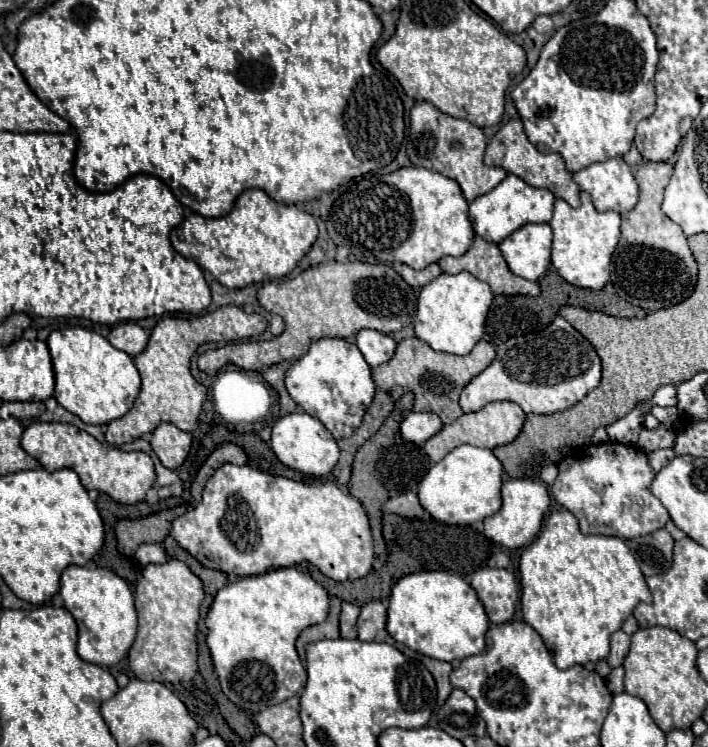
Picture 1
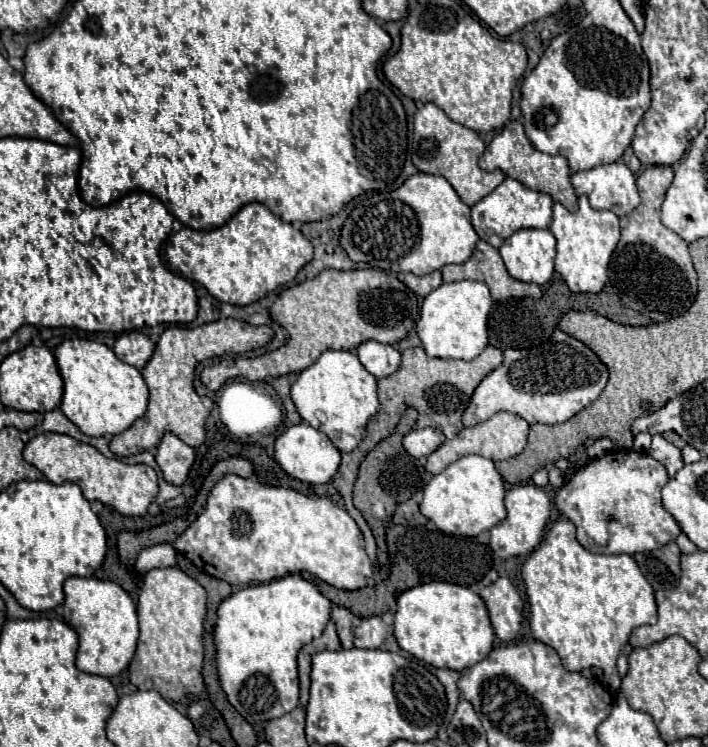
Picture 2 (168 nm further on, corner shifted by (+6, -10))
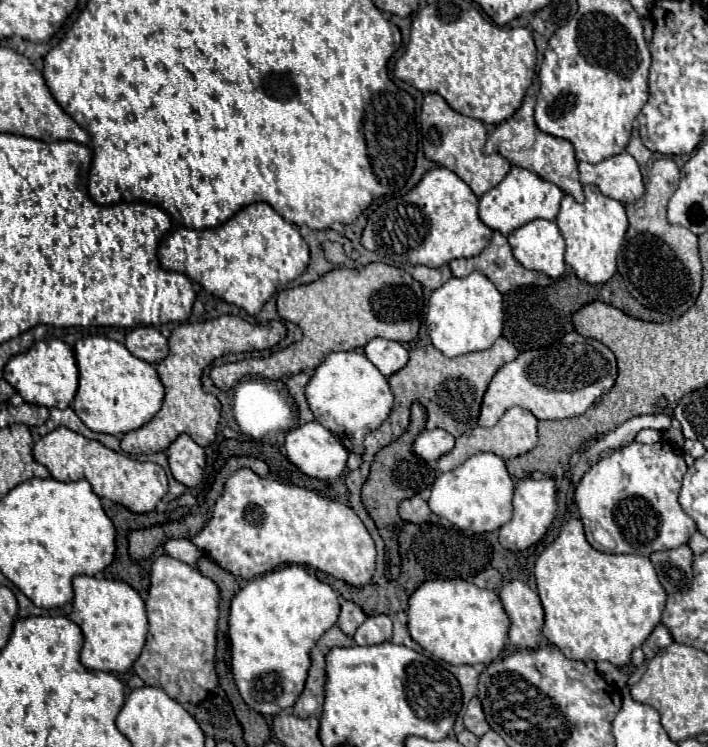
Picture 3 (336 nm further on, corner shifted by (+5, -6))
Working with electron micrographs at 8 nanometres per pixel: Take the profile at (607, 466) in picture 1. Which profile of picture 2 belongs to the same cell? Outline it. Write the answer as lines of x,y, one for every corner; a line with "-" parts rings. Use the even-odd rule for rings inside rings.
612,450
596,460
592,460
588,466
578,470
556,494
556,506
558,510
576,524
578,530
578,542
594,552
594,554
636,554
636,552
648,552
662,548
670,542
674,542
682,528
674,520
674,516
662,506
662,486
670,480
666,468
662,462
654,460
648,452
636,452
636,450

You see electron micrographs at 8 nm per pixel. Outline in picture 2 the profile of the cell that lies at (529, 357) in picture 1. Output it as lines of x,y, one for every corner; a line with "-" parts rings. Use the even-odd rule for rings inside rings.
556,330
540,348
508,348
504,352
504,362
476,388
462,422
464,426
476,426
498,412
514,412
528,424
560,424
590,406
602,394
606,382
608,368
600,358
580,340

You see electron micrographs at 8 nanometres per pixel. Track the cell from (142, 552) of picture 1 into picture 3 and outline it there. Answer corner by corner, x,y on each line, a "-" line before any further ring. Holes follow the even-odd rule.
167,540
163,544
165,548
165,554
169,554
171,558
177,558
189,566
195,566
197,558
201,556
201,550
191,542
191,540

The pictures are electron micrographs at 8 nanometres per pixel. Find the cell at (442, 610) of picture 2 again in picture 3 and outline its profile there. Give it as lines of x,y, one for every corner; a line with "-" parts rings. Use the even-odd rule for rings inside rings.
455,580
423,582
409,598
407,630
411,638
447,664
491,664
507,642
509,620
497,592

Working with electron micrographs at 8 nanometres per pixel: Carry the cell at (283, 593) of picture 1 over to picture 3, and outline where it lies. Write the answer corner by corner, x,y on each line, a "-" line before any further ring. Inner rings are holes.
285,566
283,570
273,570
247,582
233,596
229,608
231,672
245,704
263,716
275,716
287,708
293,708
305,686
309,670
309,650
319,640
319,636
337,622
337,616
339,594
329,584
319,582
303,566

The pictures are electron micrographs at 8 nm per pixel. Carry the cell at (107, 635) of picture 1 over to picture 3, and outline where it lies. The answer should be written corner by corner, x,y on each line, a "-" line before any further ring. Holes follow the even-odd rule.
75,576
73,578
73,612
69,618
83,630
85,644
81,650
81,662
89,670
101,672
125,672
137,660
145,646
147,616
143,598
123,580

